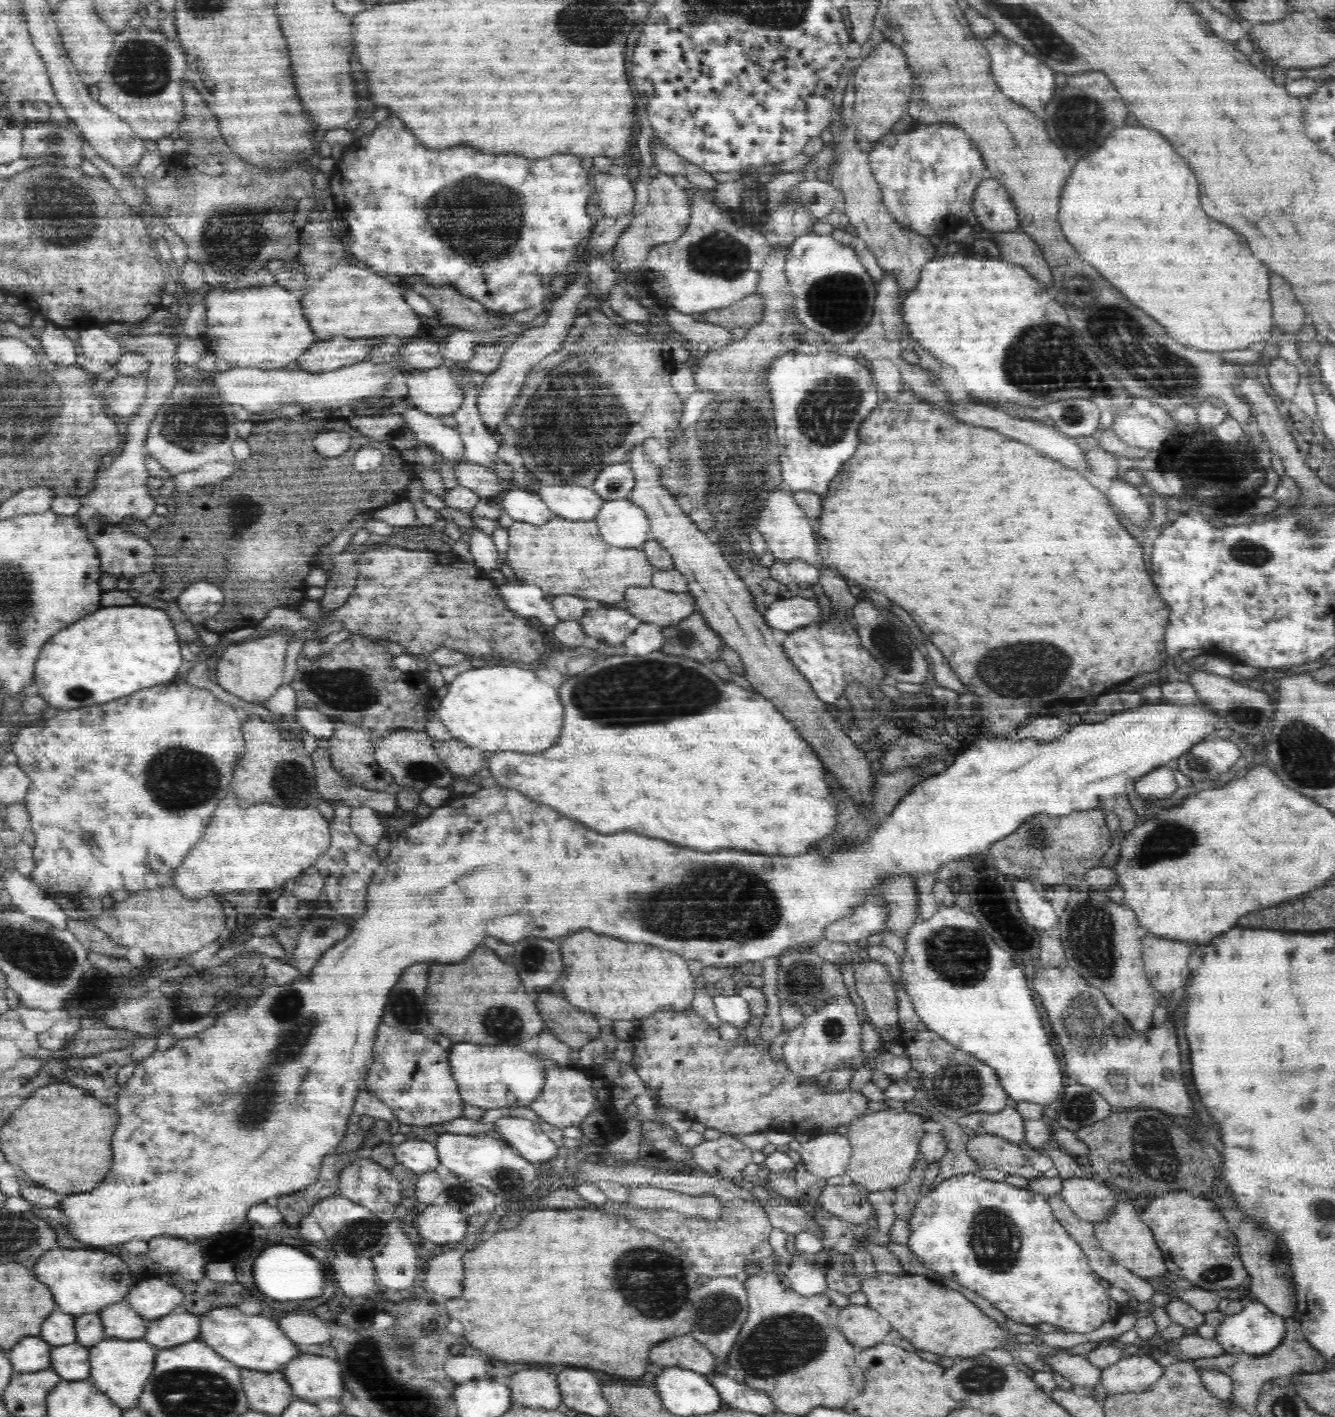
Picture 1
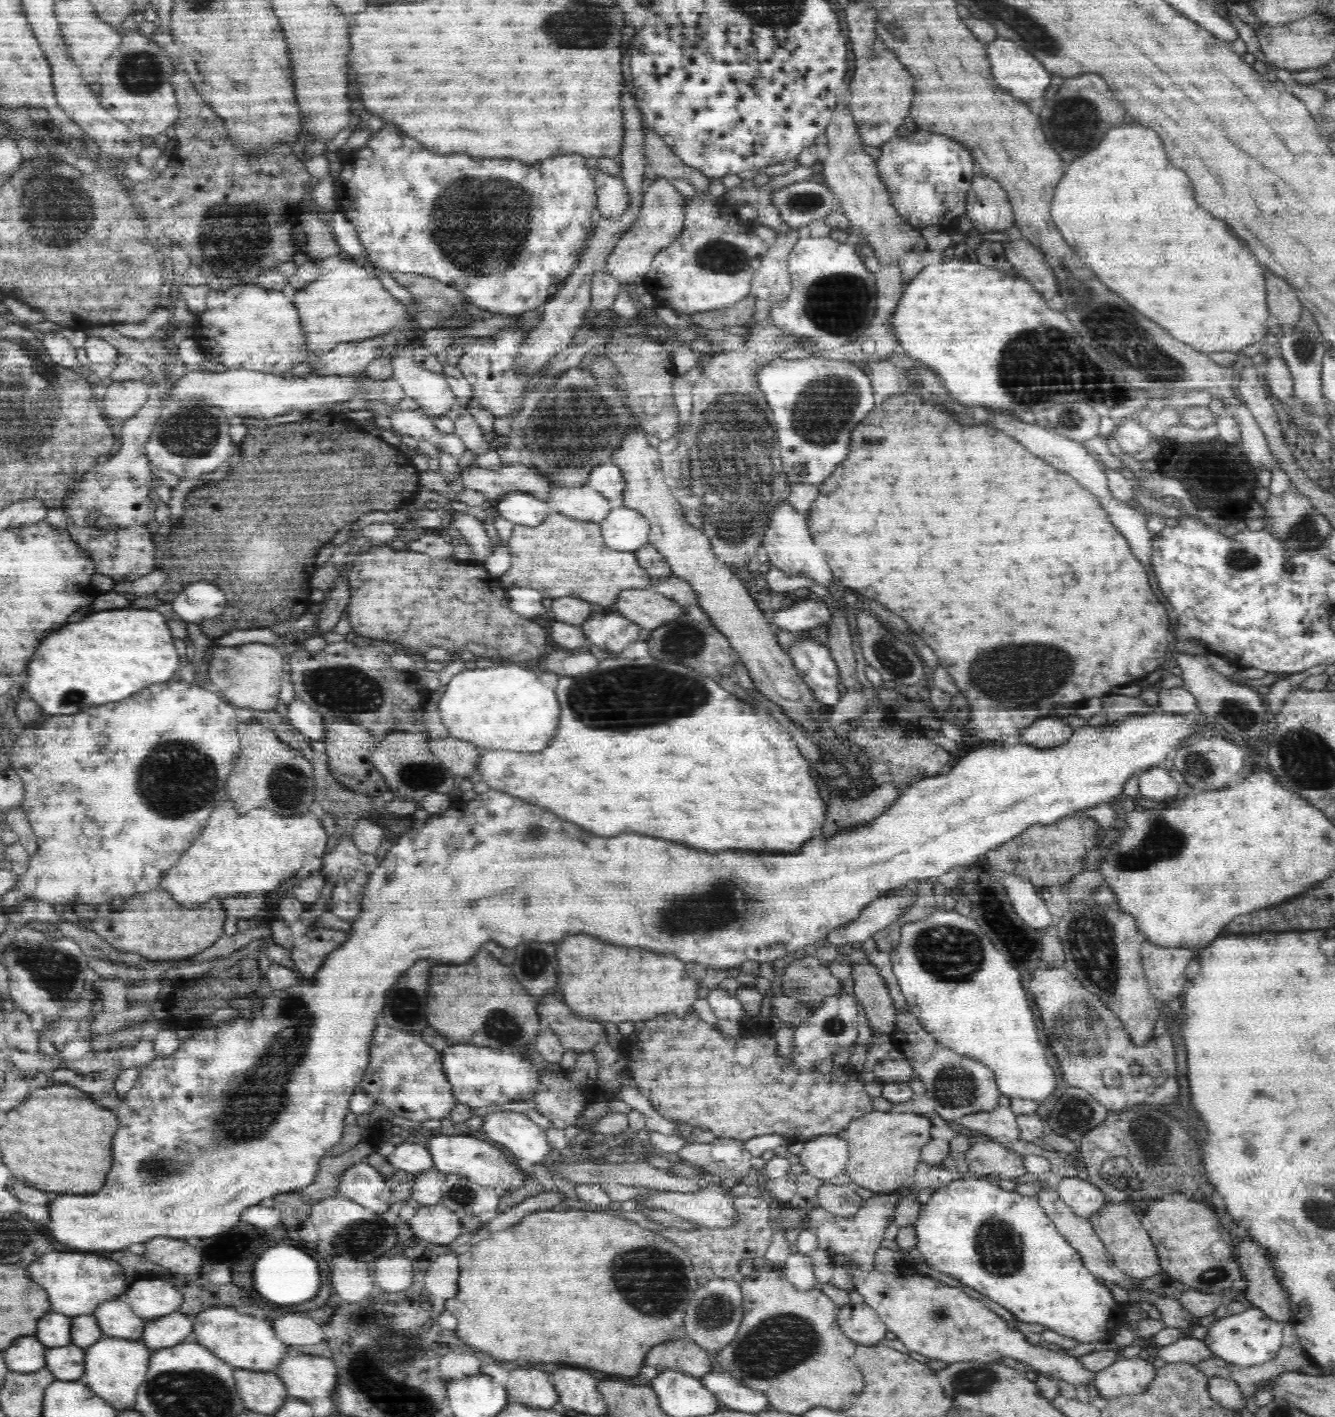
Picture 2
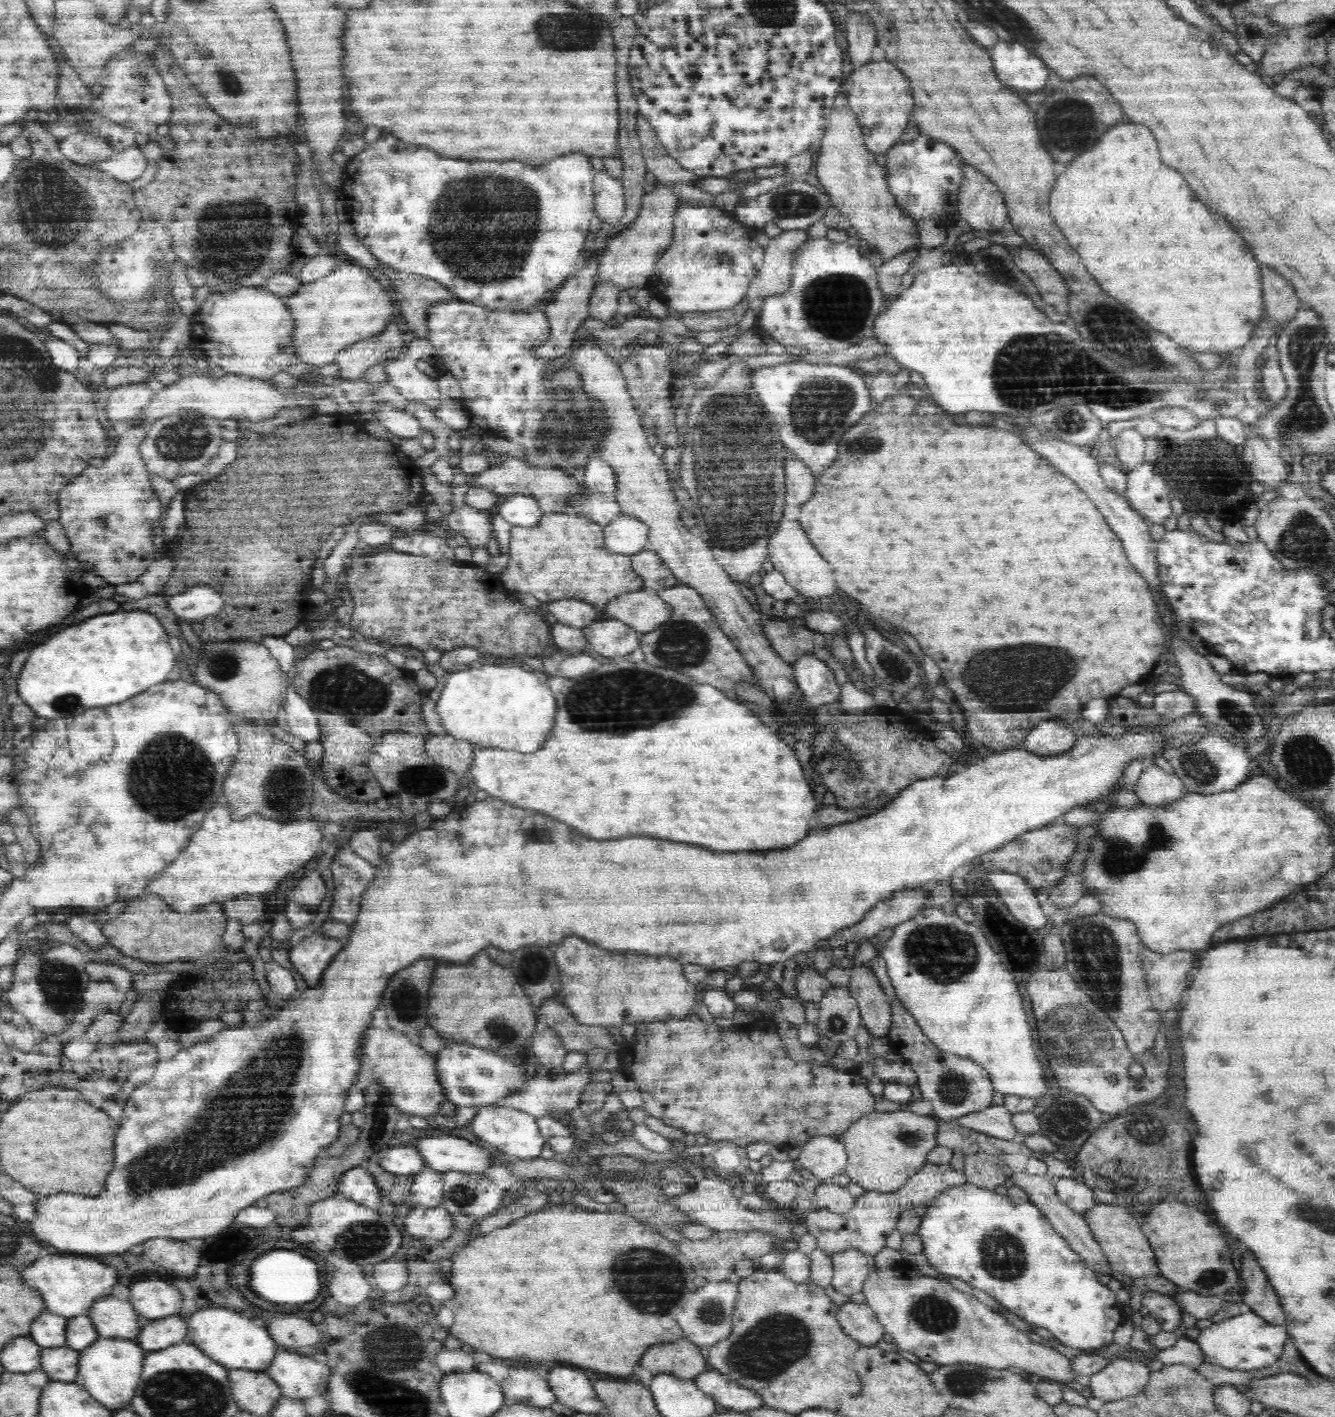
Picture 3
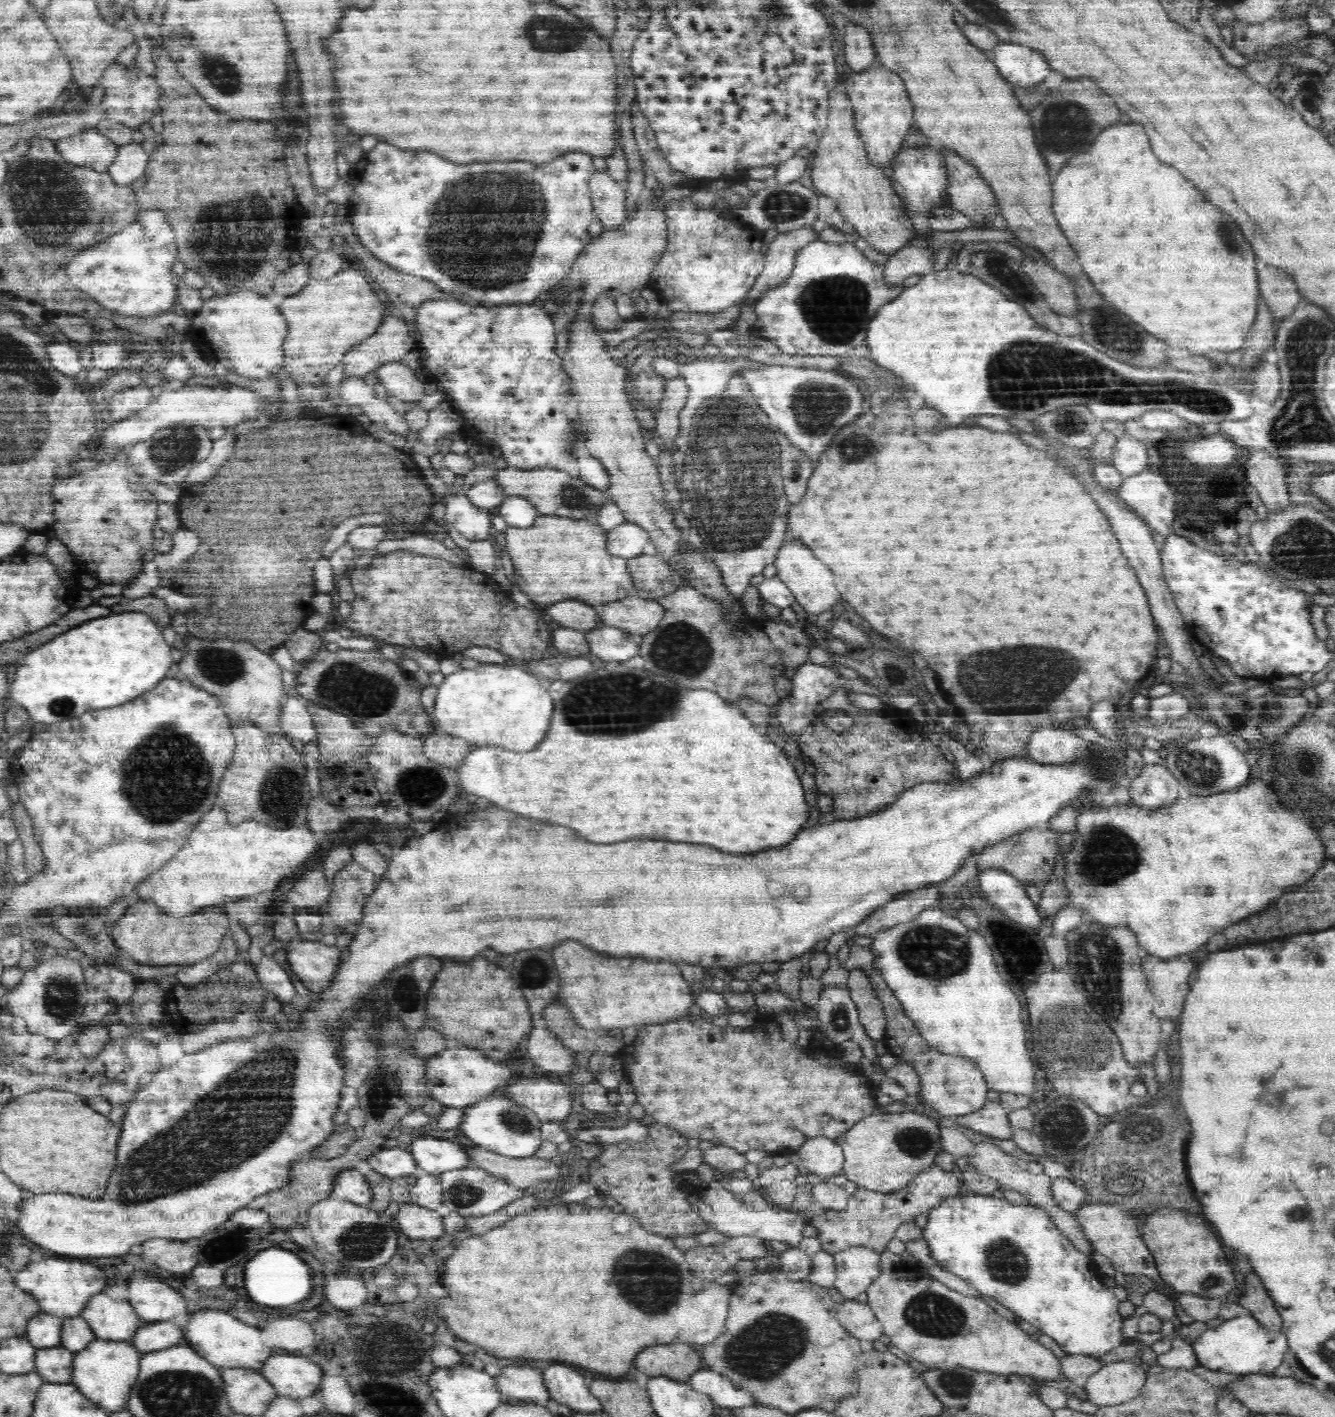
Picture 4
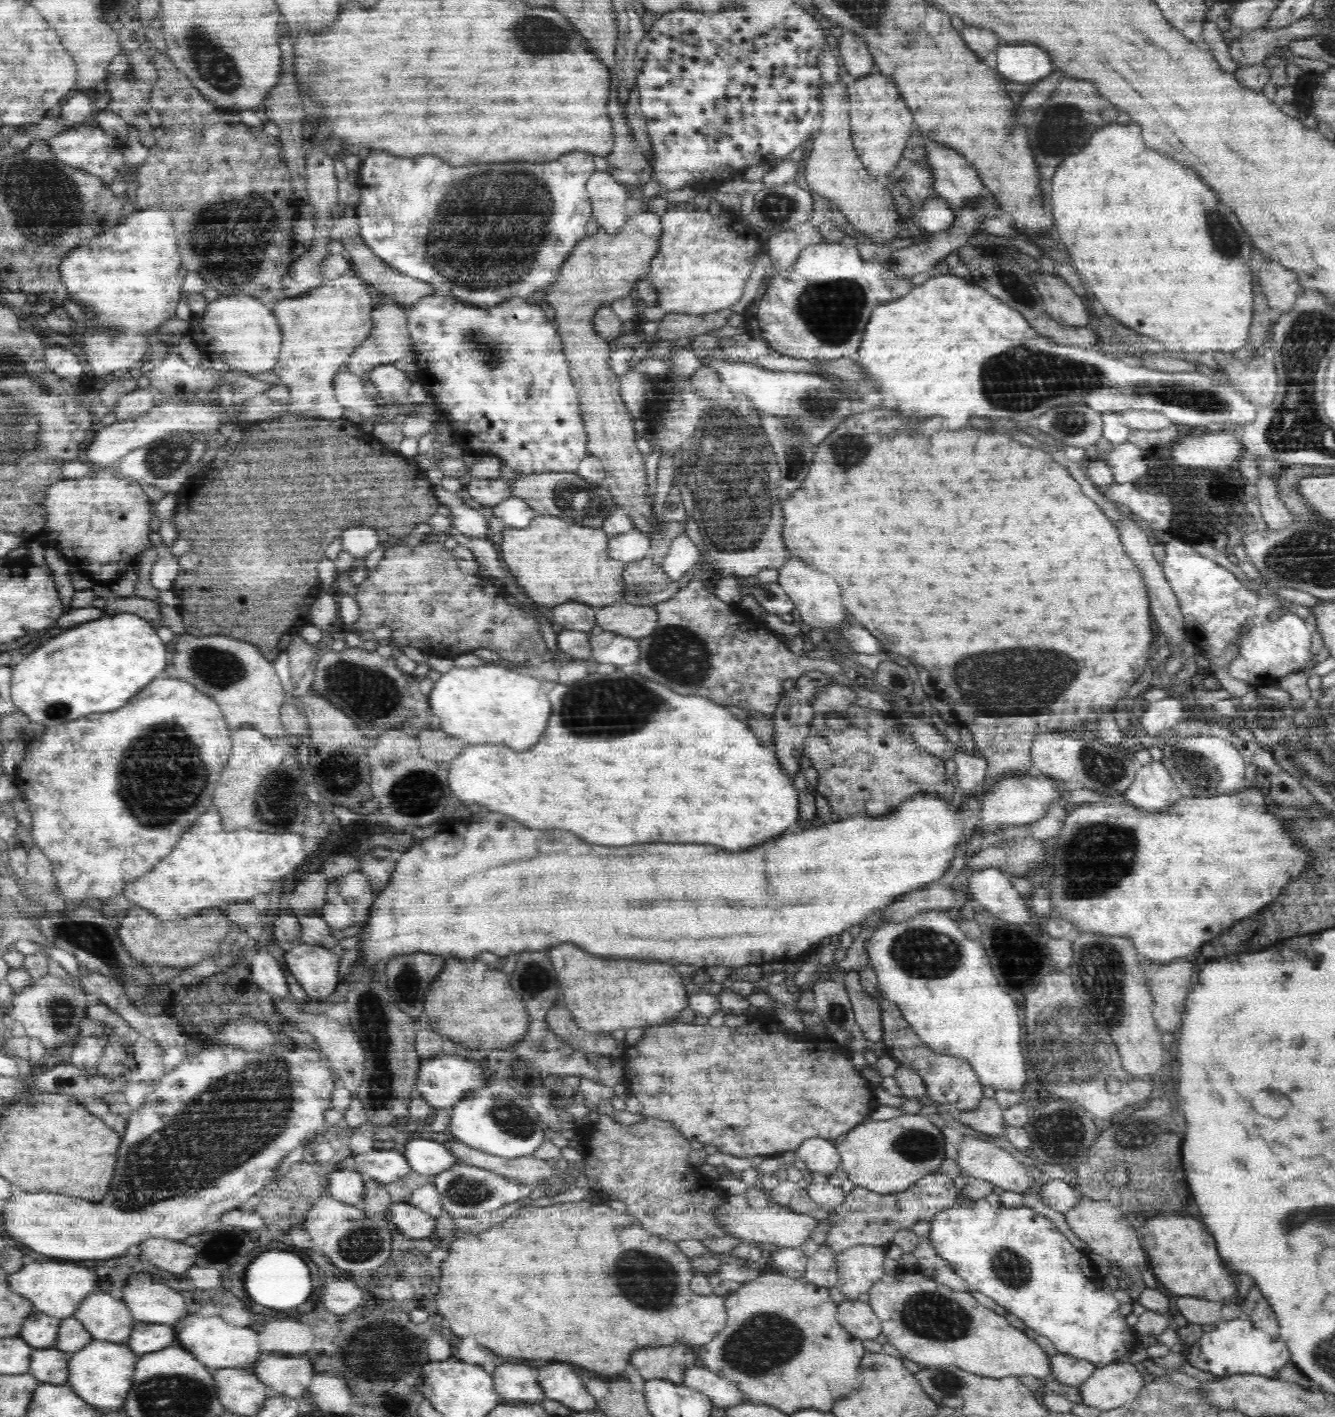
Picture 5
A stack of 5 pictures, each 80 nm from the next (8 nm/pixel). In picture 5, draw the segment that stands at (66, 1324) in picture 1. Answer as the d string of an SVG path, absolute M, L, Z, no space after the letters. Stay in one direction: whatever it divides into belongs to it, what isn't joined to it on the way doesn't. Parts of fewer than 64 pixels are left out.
M32 1312L22 1325L20 1338L34 1349L47 1349L56 1342L61 1319L48 1316L42 1312Z

